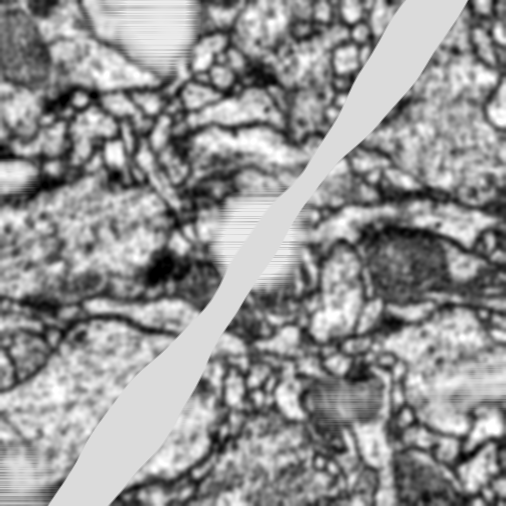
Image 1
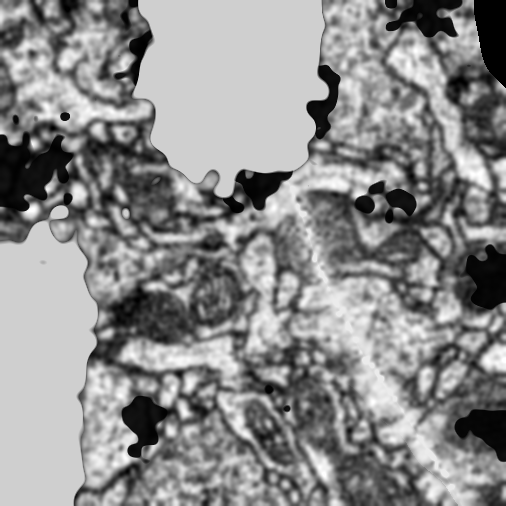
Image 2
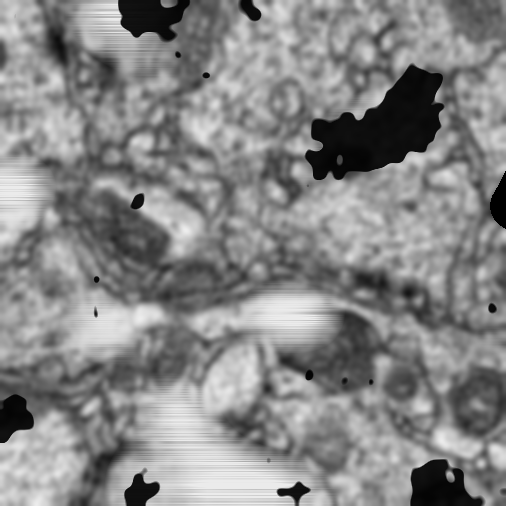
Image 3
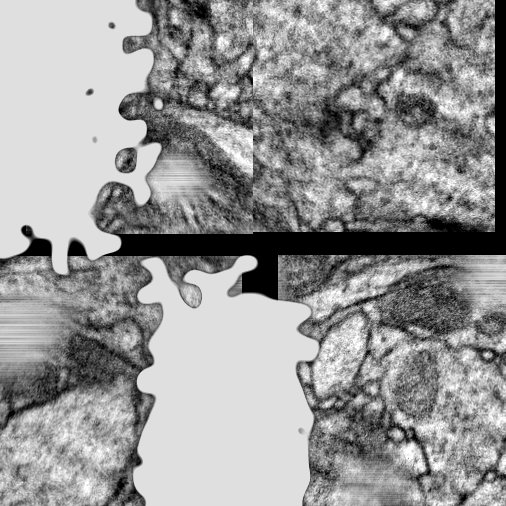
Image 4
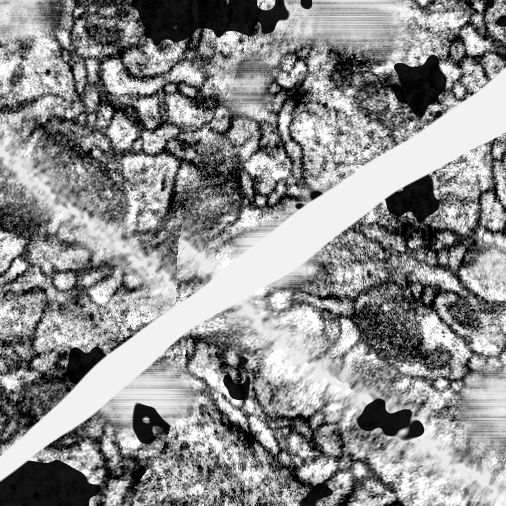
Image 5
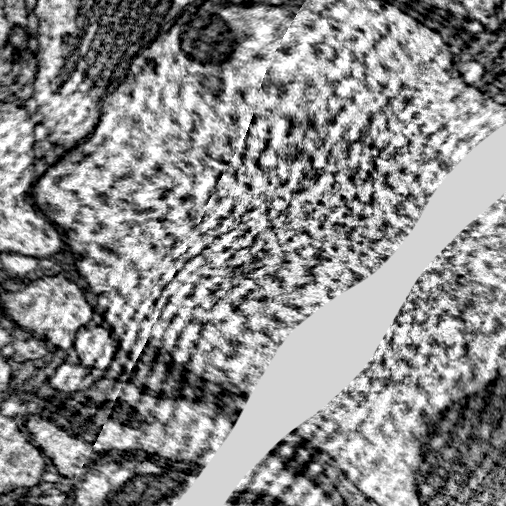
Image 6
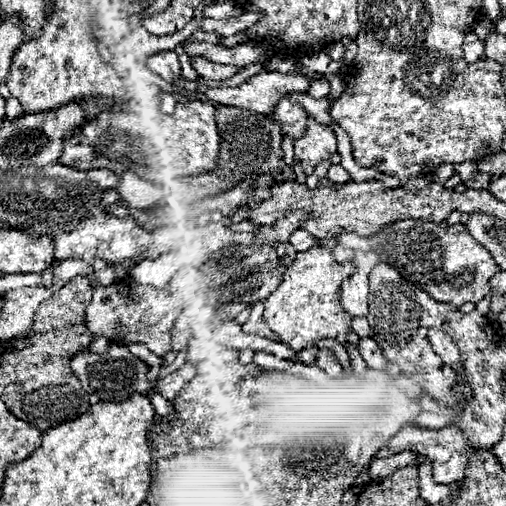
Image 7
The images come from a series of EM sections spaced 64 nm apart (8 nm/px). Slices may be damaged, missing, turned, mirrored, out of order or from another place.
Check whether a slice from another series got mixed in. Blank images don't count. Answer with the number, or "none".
6

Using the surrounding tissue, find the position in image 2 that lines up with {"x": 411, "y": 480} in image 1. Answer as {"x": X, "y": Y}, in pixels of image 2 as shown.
{"x": 365, "y": 490}

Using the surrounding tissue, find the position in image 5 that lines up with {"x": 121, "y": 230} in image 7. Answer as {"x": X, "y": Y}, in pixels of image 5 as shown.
{"x": 75, "y": 249}

